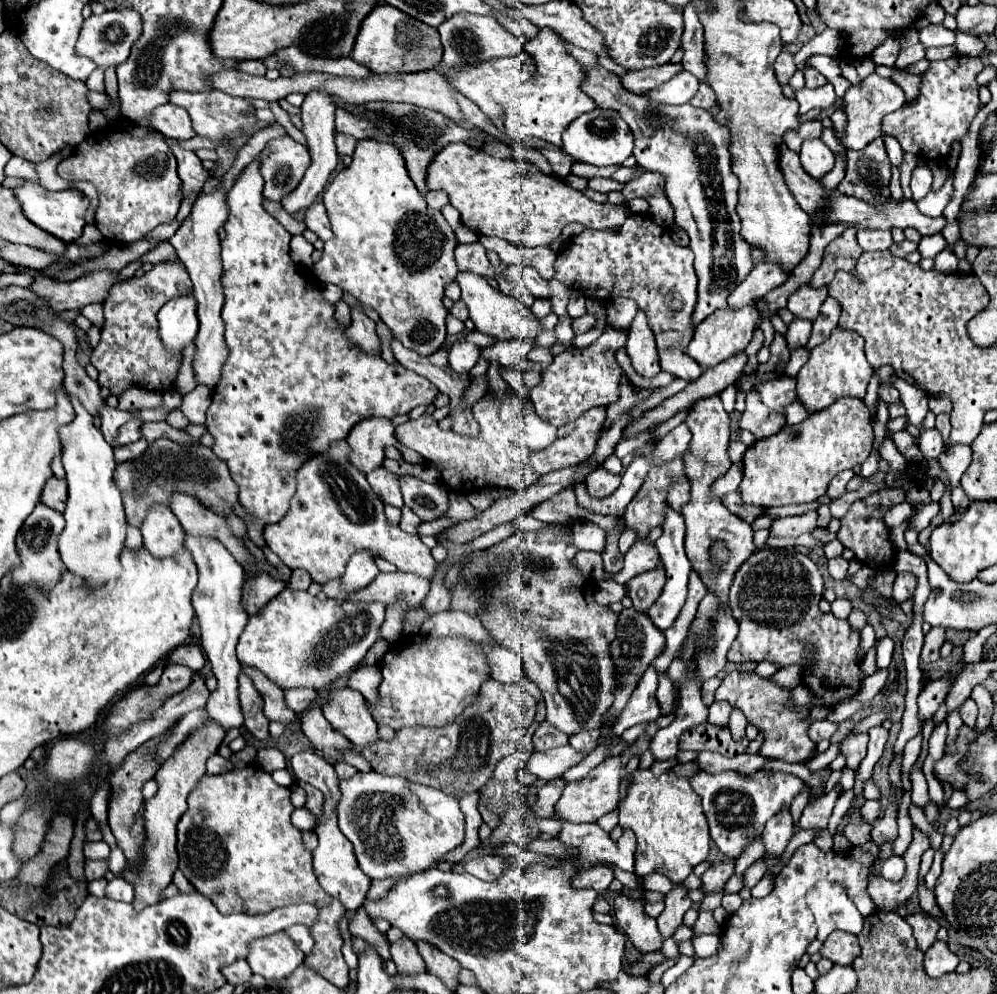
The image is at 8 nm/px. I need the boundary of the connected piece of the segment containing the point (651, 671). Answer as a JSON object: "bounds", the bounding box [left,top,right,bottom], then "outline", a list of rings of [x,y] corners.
{"bounds":[613,666,661,734],"outline":[[[649,666],[639,686],[635,688],[629,704],[625,706],[617,724],[613,726],[615,734],[623,734],[623,730],[627,730],[629,726],[635,726],[639,722],[653,722],[661,716],[661,706],[655,698],[657,682],[659,682],[659,672],[653,666]]]}

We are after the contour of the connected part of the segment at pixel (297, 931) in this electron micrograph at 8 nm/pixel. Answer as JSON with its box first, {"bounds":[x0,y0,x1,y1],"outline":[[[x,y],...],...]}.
{"bounds":[285,924,313,954],"outline":[[[293,924],[293,926],[289,926],[285,932],[287,932],[287,936],[289,936],[305,954],[311,952],[311,948],[313,948],[313,938],[311,938],[307,926],[303,926],[303,924]]]}

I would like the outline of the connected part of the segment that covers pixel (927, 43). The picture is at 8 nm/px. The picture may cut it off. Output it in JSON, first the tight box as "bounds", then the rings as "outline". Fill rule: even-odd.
{"bounds":[919,24,955,48],"outline":[[[929,24],[927,28],[921,28],[919,30],[919,40],[921,40],[921,44],[925,48],[955,44],[955,32],[953,30],[947,30],[943,24],[939,24],[939,26]]]}

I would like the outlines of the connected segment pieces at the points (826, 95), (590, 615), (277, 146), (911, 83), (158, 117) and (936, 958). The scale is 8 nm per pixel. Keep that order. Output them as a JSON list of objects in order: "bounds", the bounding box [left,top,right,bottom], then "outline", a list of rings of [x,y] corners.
[{"bounds":[795,82,837,114],"outline":[[[827,82],[825,86],[821,88],[801,88],[797,94],[795,94],[797,102],[799,102],[799,112],[805,114],[809,112],[811,108],[831,108],[835,102],[837,102],[837,94],[833,90],[833,86]]]},{"bounds":[483,528,617,734],"outline":[[[547,528],[541,532],[515,532],[511,538],[499,542],[491,548],[503,558],[505,570],[509,566],[509,576],[497,582],[489,600],[489,610],[483,616],[483,626],[489,634],[503,646],[517,650],[523,656],[529,678],[539,686],[547,704],[547,722],[557,726],[565,734],[575,734],[579,730],[593,730],[601,726],[601,716],[613,704],[615,668],[609,654],[609,642],[615,638],[617,614],[593,600],[593,582],[577,572],[571,564],[577,548],[573,546],[571,534],[557,528]]]},{"bounds":[261,136,309,202],"outline":[[[281,136],[271,140],[261,152],[261,175],[264,179],[263,196],[267,200],[279,202],[285,194],[293,192],[305,170],[309,168],[307,148],[291,136]]]},{"bounds":[891,74,921,102],"outline":[[[893,74],[891,76],[895,82],[899,82],[899,86],[903,88],[903,92],[907,94],[907,100],[911,102],[913,98],[917,98],[919,90],[921,90],[921,76],[919,74]]]},{"bounds":[151,104,195,140],"outline":[[[175,104],[157,106],[151,116],[151,126],[155,130],[159,130],[165,138],[189,140],[195,136],[187,110],[181,106],[175,106]]]},{"bounds":[925,940,959,978],"outline":[[[935,940],[933,946],[925,952],[925,972],[933,978],[953,972],[959,964],[957,954],[949,950],[949,944],[943,940]]]}]

